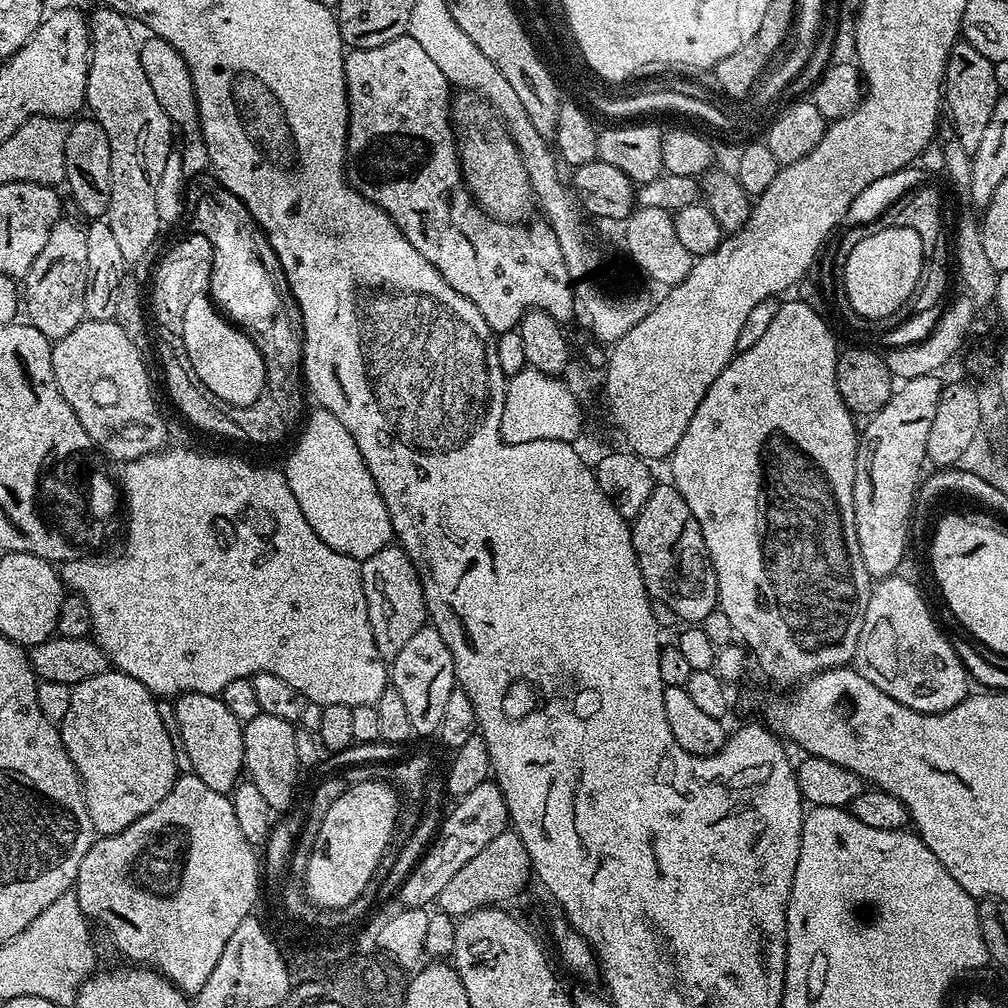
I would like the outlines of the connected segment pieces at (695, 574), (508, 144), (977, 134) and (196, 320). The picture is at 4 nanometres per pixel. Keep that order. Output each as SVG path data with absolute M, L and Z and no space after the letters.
M657 483L650 498L646 498L646 506L642 506L640 513L631 521L630 527L634 554L642 570L642 582L653 601L666 602L680 622L701 622L711 611L718 608L716 575L710 562L710 554L706 550L706 538L702 538L702 526L698 526L698 518L694 518L690 506L686 506L686 498L682 498L675 484Z
M468 94L462 96L461 100L459 97L455 101L454 120L459 125L460 172L464 176L465 186L473 200L495 220L504 220L507 224L527 221L533 215L532 208L534 212L532 179L528 177L518 146L510 138L503 120L485 101Z
M957 42L948 55L948 65L944 71L944 100L946 108L952 111L950 123L956 129L956 138L962 146L973 150L985 133L994 104L1002 95L1000 83L996 81L996 64L987 60L974 46Z
M207 295L190 298L178 336L194 374L198 374L221 404L233 408L250 406L250 402L262 395L265 387L262 354L254 346L251 336L225 319Z

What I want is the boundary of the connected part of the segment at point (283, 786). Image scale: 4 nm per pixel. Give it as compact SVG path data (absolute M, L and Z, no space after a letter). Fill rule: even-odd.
M261 711L258 718L250 718L250 722L244 725L244 766L247 775L274 810L288 810L293 807L292 799L296 796L296 772L301 771L298 750L294 747L296 730L296 724Z

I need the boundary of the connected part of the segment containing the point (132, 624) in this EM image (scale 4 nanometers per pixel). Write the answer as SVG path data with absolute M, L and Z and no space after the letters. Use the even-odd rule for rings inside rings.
M165 447L158 452L151 452L145 456L139 456L137 460L129 460L123 465L124 480L122 476L122 496L126 501L126 512L128 508L128 537L124 540L124 549L121 550L120 556L104 556L105 554L93 554L84 556L80 560L66 560L59 565L60 580L65 589L79 594L86 602L90 610L90 622L92 629L90 631L91 639L96 641L96 645L104 651L108 658L108 663L115 671L122 674L130 674L130 678L138 678L146 690L150 690L152 695L157 698L169 696L175 698L184 692L197 692L198 694L210 694L215 696L225 688L229 682L234 682L234 678L251 678L257 676L259 672L266 674L275 674L277 678L282 678L288 685L294 686L298 694L302 694L310 704L323 704L324 706L350 706L352 709L367 704L379 702L382 692L390 687L390 668L389 665L378 654L378 646L374 644L374 634L370 632L370 614L366 614L366 594L362 590L362 574L360 573L360 561L355 560L353 556L342 554L338 550L330 550L318 534L314 534L314 526L306 522L306 514L302 514L302 506L298 506L298 498L294 498L294 490L290 490L288 480L284 477L283 471L277 468L263 468L260 464L251 464L248 460L239 460L236 456L211 456L208 452L195 452L192 448L171 448Z

